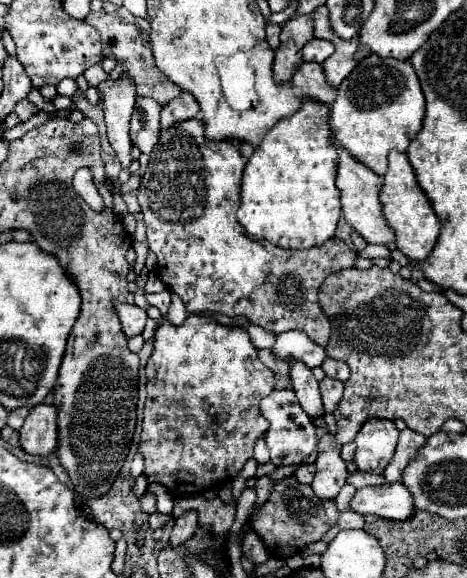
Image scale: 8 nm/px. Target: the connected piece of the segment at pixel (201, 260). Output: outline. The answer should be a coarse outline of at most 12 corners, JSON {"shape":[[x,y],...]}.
{"shape":[[186,120],[160,132],[138,202],[158,278],[188,314],[318,346],[318,290],[352,268],[250,240],[246,162]]}

